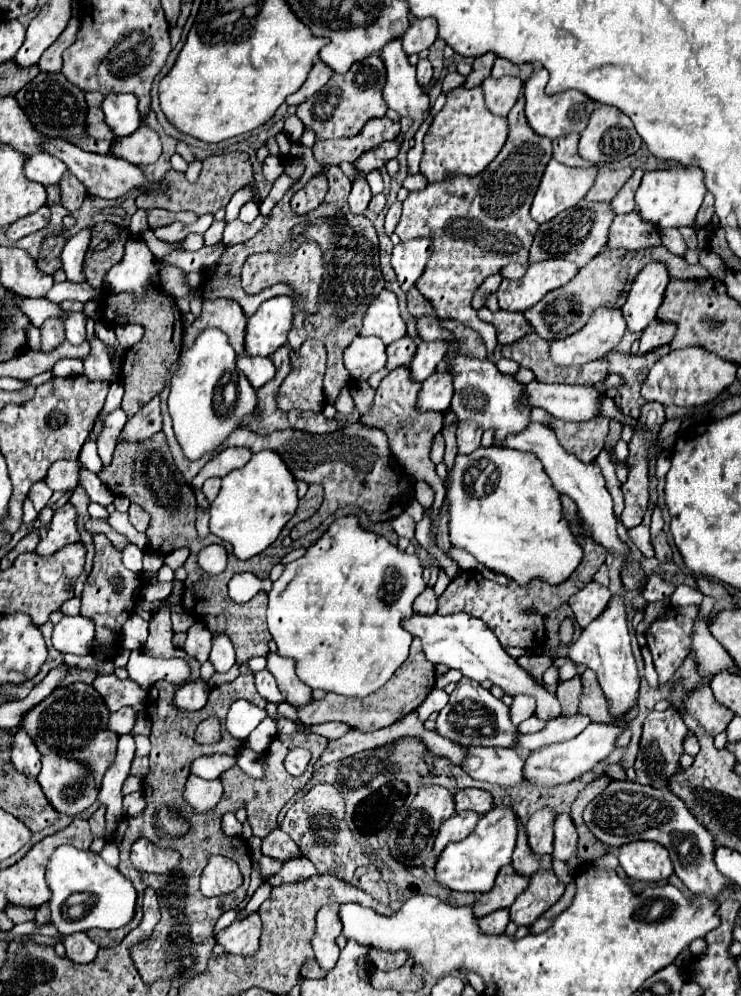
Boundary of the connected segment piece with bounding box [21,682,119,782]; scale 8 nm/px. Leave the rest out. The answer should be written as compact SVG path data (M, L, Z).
M83 682L71 684L67 688L55 688L39 706L35 706L21 722L21 728L29 732L41 754L59 754L65 758L75 758L93 768L95 780L101 782L105 770L113 764L117 752L119 736L107 730L109 710L99 696L99 692Z

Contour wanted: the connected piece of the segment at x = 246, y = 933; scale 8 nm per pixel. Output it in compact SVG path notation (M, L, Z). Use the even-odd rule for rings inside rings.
M253 912L247 918L239 918L229 928L221 930L215 940L229 954L253 956L259 948L259 936L261 936L261 918L257 912Z

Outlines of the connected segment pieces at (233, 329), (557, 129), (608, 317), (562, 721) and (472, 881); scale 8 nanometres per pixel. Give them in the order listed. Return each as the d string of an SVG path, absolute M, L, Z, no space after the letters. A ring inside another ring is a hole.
M203 300L203 308L201 308L201 316L185 328L183 340L185 346L191 346L193 340L205 330L205 328L219 328L229 336L229 342L233 346L233 350L237 352L237 356L243 354L243 338L245 338L245 324L247 318L241 310L241 306L233 300Z
M541 68L525 82L525 116L527 116L527 122L533 128L533 132L539 136L551 138L551 140L567 136L571 132L583 132L591 112L595 110L595 102L579 90L567 90L567 92L561 92L555 96L547 96L545 94L547 80L549 80L549 72L545 68Z
M597 308L597 312L593 312L589 322L579 332L567 336L565 340L551 342L551 358L557 366L581 366L585 362L591 362L609 354L621 342L623 334L625 334L623 314L615 308Z
M577 714L577 716L557 716L555 720L549 720L547 726L541 732L535 734L521 734L517 742L519 750L535 750L535 748L543 748L549 746L553 742L565 742L571 740L575 736L579 736L587 726L591 724L589 716Z
M495 806L481 816L471 836L449 844L437 860L437 880L457 892L489 892L501 866L511 864L511 854L517 842L517 814L511 806Z

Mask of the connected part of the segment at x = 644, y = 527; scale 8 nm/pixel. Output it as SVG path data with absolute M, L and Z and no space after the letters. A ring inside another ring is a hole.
M651 506L647 508L647 512L645 512L645 518L643 518L643 524L639 524L637 528L633 528L633 530L628 530L629 537L632 540L633 544L641 552L643 552L643 556L653 556L653 546L651 546L651 540L649 540L649 524L651 524Z

